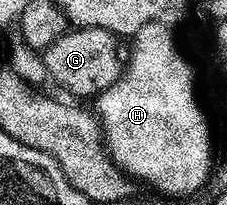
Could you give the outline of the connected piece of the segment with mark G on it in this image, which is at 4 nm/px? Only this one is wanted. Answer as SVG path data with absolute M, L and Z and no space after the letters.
M74 27L66 31L43 53L45 70L50 81L62 84L73 96L96 98L117 84L123 75L118 37L102 28Z

